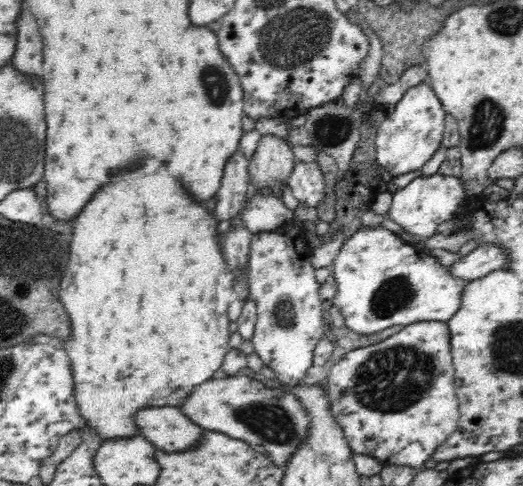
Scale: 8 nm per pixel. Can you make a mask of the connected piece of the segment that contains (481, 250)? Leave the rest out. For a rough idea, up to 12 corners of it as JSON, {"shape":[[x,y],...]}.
{"shape":[[479,246],[448,267],[448,275],[469,282],[504,268],[494,246]]}

